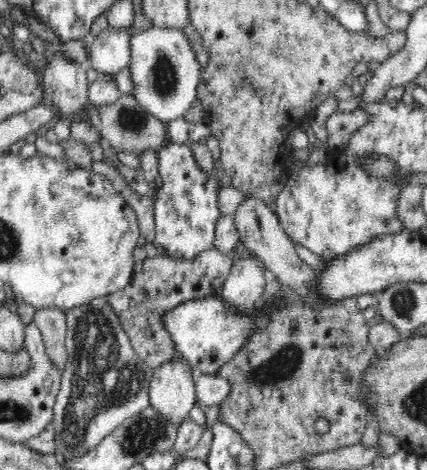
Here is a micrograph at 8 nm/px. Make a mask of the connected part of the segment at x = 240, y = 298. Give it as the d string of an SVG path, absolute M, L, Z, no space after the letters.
M248 253L233 262L230 274L218 293L230 304L232 311L246 313L259 303L268 282L270 279L264 263Z

